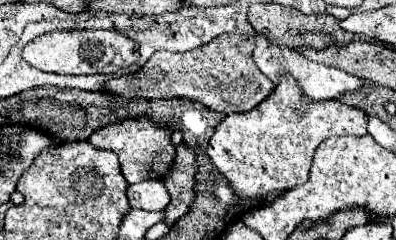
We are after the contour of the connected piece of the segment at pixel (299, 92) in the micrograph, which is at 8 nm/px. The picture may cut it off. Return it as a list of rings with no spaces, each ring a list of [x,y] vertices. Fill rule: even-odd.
[[[281,73],[273,93],[247,113],[227,115],[215,129],[207,153],[237,195],[237,205],[247,205],[277,191],[303,185],[309,177],[313,153],[329,135],[367,135],[367,113],[337,99],[309,99],[299,83]]]

